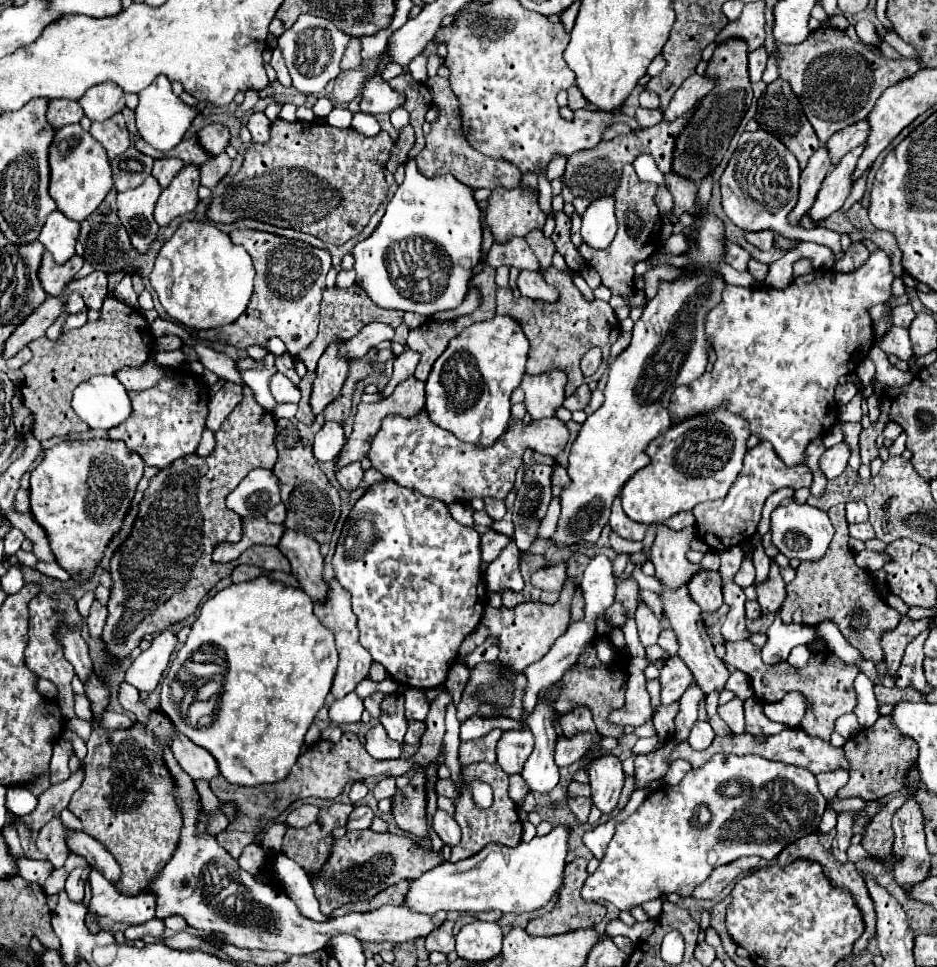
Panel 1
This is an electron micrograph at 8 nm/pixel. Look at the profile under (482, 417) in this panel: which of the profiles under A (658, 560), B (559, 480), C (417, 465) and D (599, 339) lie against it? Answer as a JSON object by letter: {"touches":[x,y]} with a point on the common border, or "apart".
{"A":"apart","B":"apart","C":{"touches":[460,438]},"D":{"touches":[524,334]}}

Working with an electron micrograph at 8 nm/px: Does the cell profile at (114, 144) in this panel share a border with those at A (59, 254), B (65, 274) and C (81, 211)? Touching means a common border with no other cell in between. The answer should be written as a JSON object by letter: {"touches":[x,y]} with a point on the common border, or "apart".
{"A":"apart","B":"apart","C":{"touches":[100,144]}}

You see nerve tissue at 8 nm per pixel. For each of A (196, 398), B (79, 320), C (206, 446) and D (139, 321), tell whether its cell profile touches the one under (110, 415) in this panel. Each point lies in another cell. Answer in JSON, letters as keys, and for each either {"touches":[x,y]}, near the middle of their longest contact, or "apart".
{"A":{"touches":[130,415]},"B":"apart","C":"apart","D":{"touches":[76,387]}}

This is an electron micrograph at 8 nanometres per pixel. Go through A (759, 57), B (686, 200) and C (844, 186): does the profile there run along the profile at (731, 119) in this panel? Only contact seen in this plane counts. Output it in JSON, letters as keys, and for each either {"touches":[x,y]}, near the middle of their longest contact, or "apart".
{"A":{"touches":[748,69]},"B":{"touches":[686,176]},"C":"apart"}

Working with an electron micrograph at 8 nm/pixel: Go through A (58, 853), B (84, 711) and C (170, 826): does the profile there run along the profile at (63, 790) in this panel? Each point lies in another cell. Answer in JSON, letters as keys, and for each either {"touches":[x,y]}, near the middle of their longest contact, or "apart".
{"A":{"touches":[48,821]},"B":"apart","C":{"touches":[77,788]}}

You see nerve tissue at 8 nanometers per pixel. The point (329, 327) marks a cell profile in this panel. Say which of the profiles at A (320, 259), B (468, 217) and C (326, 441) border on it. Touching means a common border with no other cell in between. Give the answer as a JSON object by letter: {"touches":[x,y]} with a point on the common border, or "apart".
{"A":{"touches":[310,343]},"B":{"touches":[375,302]},"C":"apart"}

